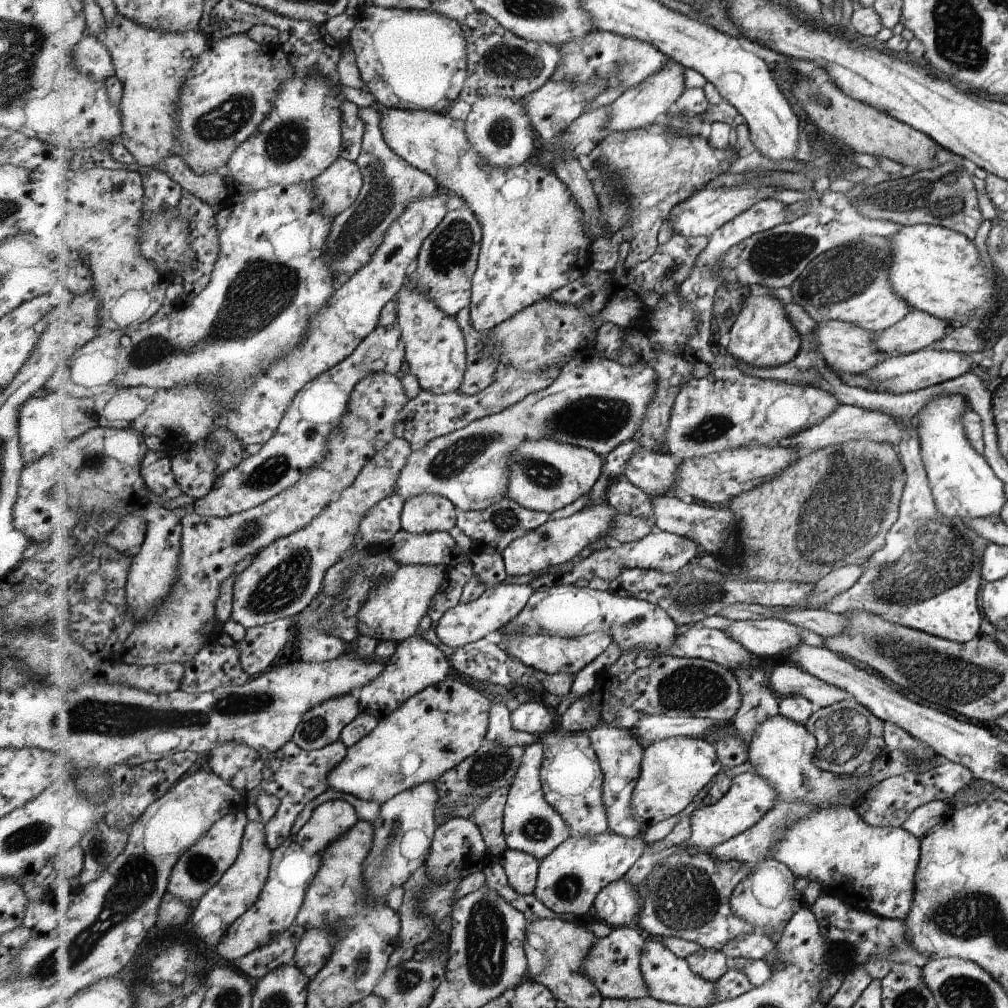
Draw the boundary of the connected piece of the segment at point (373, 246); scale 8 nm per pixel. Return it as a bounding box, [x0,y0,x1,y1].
[327,106,441,284]

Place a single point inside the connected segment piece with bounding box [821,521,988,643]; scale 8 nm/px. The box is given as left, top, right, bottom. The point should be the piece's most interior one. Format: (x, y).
(932, 588)

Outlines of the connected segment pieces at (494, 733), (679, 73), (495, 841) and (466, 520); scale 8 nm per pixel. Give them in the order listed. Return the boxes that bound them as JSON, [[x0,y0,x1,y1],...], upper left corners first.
[[488,702,540,748],[609,59,687,132],[471,788,510,859],[457,497,549,554]]

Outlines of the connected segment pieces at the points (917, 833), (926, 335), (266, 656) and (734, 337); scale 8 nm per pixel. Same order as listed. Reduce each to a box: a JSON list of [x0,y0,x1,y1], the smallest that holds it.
[[900,800,948,839],[877,310,951,356],[234,617,297,678],[728,287,802,368]]

